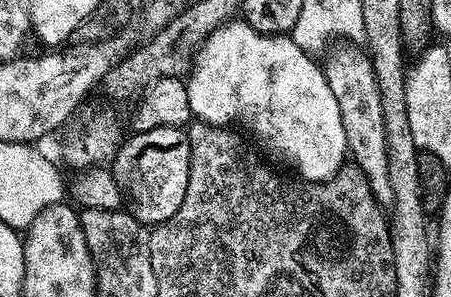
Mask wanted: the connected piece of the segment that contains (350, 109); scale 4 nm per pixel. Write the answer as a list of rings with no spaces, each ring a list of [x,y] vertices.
[[[356,44],[333,45],[327,54],[328,59],[323,59],[322,69],[326,76],[326,84],[330,84],[330,92],[334,92],[334,100],[338,100],[338,112],[342,112],[342,126],[346,128],[351,161],[359,166],[381,206],[391,207],[392,189],[388,167],[386,124],[382,116],[380,89],[372,71],[371,59],[368,59],[365,51]]]

